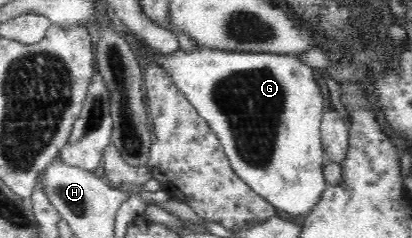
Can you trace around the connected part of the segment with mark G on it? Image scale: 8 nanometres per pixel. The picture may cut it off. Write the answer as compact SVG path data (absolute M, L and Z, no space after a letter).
M125 31L133 42L137 55L151 60L151 63L163 67L196 108L200 117L207 121L238 177L251 187L251 190L264 197L278 211L289 215L307 215L317 205L321 195L329 187L326 183L323 165L325 163L324 145L320 132L323 115L323 95L315 83L313 71L307 65L301 65L293 55L275 53L247 53L213 49L201 49L198 52L175 51L171 55L162 55L148 49L137 36Z

